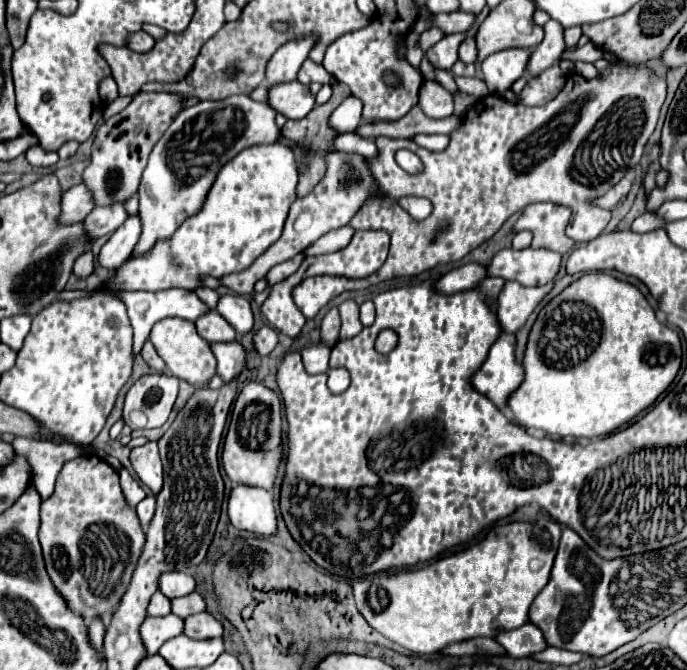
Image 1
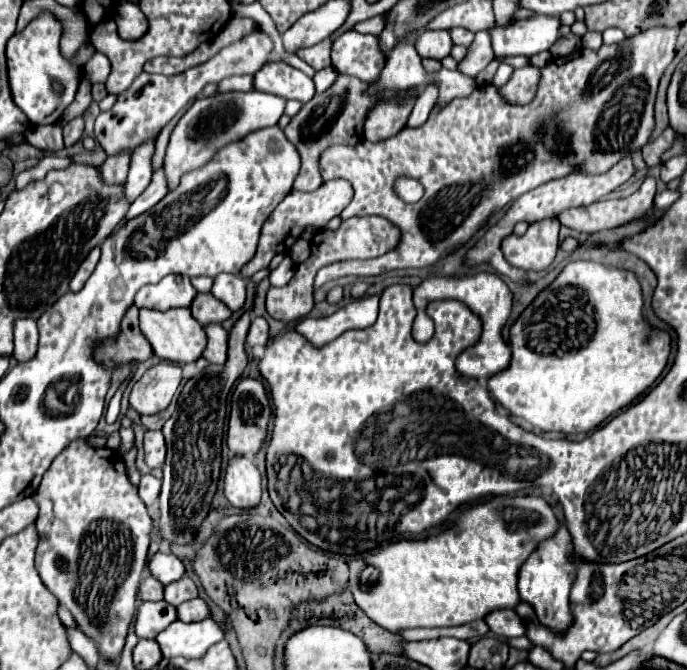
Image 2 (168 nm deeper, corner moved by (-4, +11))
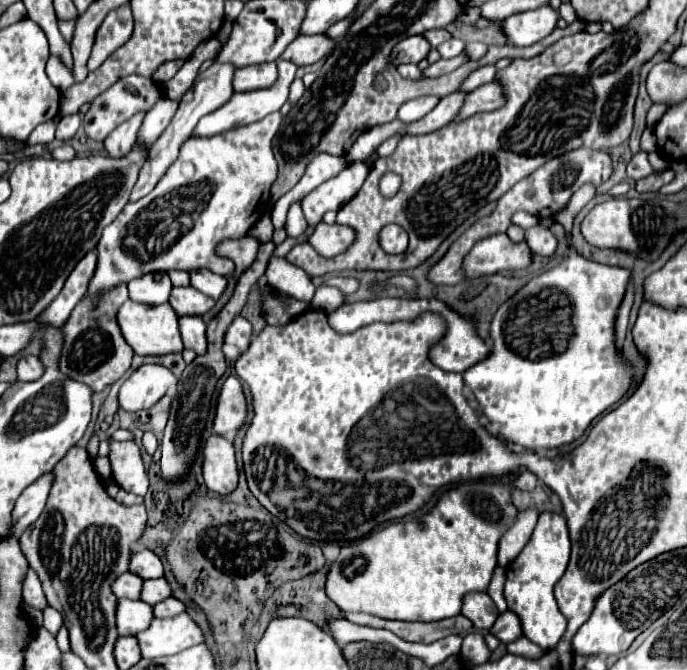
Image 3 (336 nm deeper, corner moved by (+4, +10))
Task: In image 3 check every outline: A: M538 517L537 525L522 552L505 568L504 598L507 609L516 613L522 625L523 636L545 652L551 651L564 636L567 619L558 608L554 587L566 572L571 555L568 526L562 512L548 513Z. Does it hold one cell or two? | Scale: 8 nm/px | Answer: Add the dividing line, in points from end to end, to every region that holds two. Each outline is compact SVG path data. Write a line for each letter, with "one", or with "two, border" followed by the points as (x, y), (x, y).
A: one

